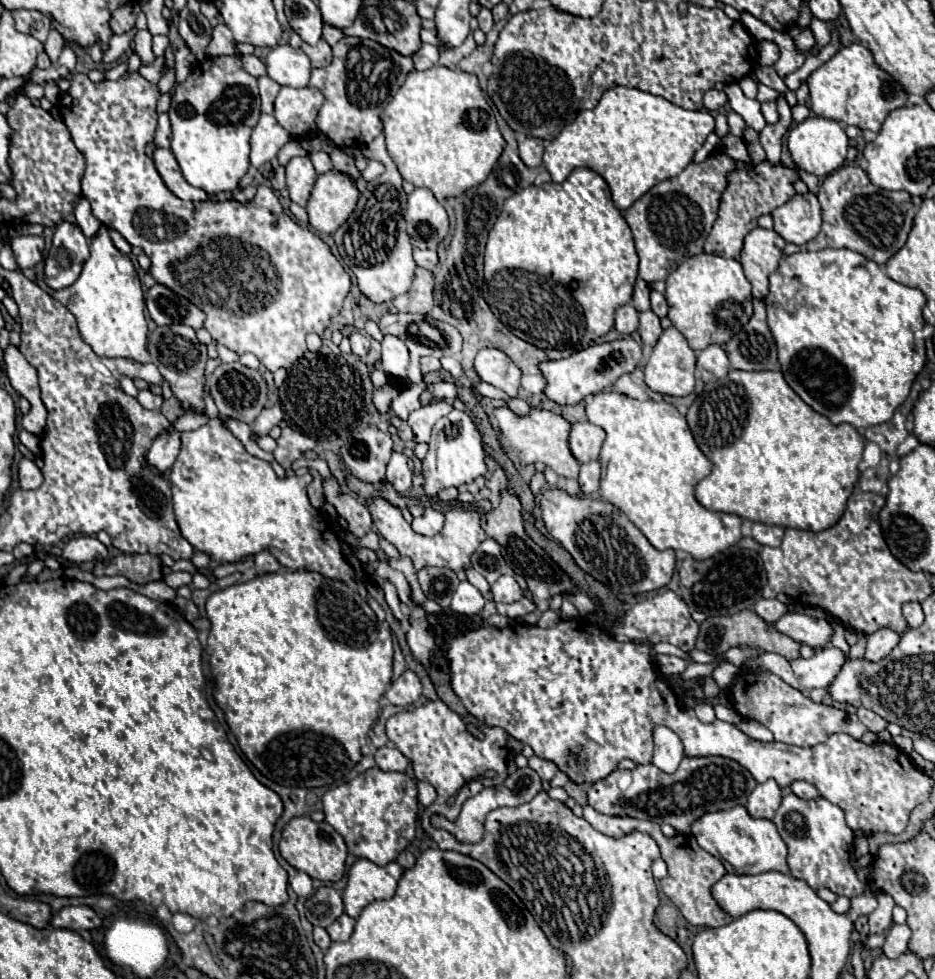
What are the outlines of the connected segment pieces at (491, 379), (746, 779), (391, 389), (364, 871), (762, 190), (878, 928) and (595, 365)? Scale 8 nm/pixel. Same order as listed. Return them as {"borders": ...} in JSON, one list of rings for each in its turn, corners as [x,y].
{"borders":[[[[482,348],[474,360],[474,368],[484,382],[502,388],[508,396],[516,396],[520,388],[520,368],[504,352]]],[[[684,756],[676,774],[666,774],[654,764],[638,764],[632,770],[614,770],[606,778],[592,784],[588,804],[602,814],[626,814],[656,824],[672,824],[680,834],[690,832],[690,822],[706,812],[728,810],[746,804],[756,780],[752,774],[730,758]]],[[[388,384],[388,388],[378,388],[378,390],[374,392],[376,410],[378,410],[378,412],[386,412],[398,392],[400,392],[400,390],[396,388],[396,384]]],[[[360,858],[348,870],[348,884],[342,900],[348,916],[358,918],[362,908],[378,898],[392,898],[398,886],[402,868],[392,862],[388,866],[376,866],[374,862]]],[[[764,162],[764,164],[756,166],[754,172],[748,172],[744,168],[744,164],[738,164],[738,170],[730,172],[730,182],[722,194],[718,220],[704,244],[704,252],[738,260],[740,258],[738,254],[744,244],[744,236],[752,228],[758,226],[758,218],[762,214],[772,214],[774,208],[782,206],[782,202],[786,202],[794,196],[794,192],[796,192],[792,186],[794,178],[796,178],[794,170],[784,168],[784,166],[770,166],[768,162]]],[[[882,892],[878,896],[878,908],[868,916],[870,934],[882,934],[892,926],[892,908],[894,908],[892,896]]],[[[620,338],[614,342],[594,344],[586,350],[580,350],[562,360],[548,360],[540,364],[544,378],[548,380],[546,396],[558,404],[578,404],[588,394],[596,394],[598,390],[614,384],[622,374],[632,372],[642,360],[642,346],[632,338]]]]}

